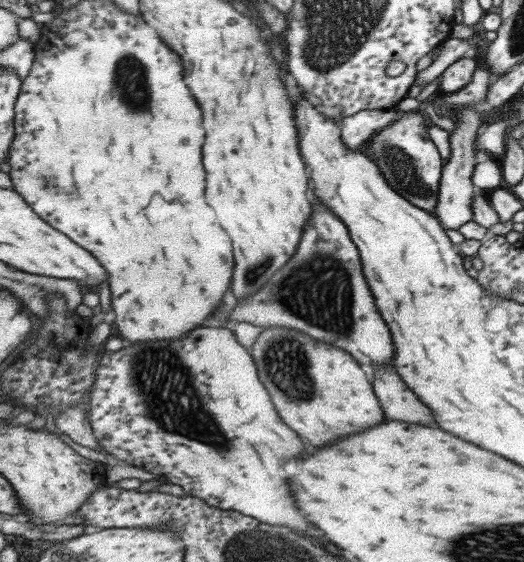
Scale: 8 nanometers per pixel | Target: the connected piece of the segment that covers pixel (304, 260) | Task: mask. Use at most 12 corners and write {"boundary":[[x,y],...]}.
{"boundary":[[344,221],[301,248],[227,319],[305,330],[363,366],[395,344]]}

